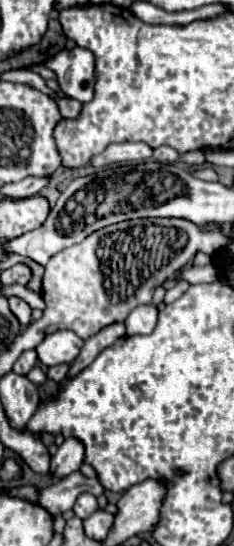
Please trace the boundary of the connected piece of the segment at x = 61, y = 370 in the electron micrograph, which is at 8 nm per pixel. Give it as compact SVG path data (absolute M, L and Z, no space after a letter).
M62 363L62 365L54 365L54 367L48 367L46 375L48 375L50 379L54 379L56 383L62 383L62 381L68 377L68 369L70 369L70 365L68 365L68 363Z

